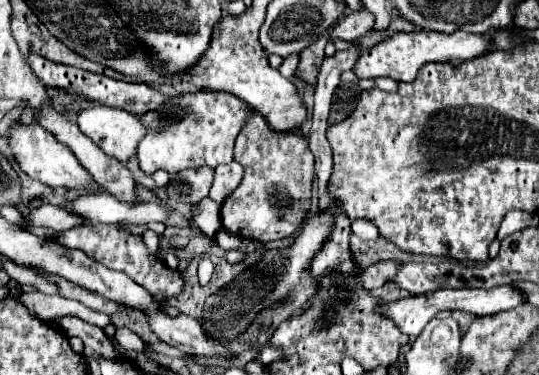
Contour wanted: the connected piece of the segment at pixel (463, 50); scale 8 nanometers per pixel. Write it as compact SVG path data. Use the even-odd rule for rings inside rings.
M397 31L385 41L377 43L373 49L365 49L357 63L353 65L353 73L359 79L379 79L379 77L391 77L395 81L413 81L417 77L417 71L425 63L451 63L451 65L461 65L467 59L479 57L487 53L491 47L491 35L475 35L475 33L465 33L465 31L455 31L455 33L437 33L437 31L411 31L403 33Z

